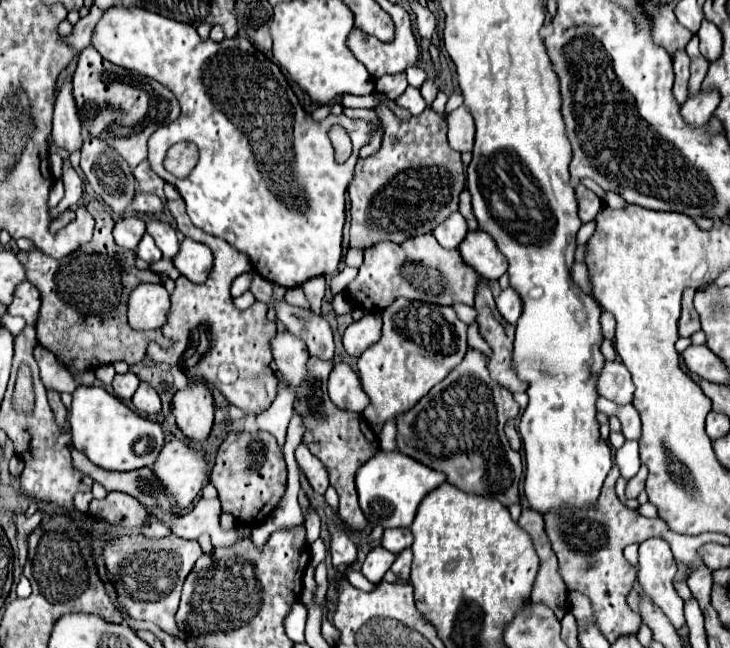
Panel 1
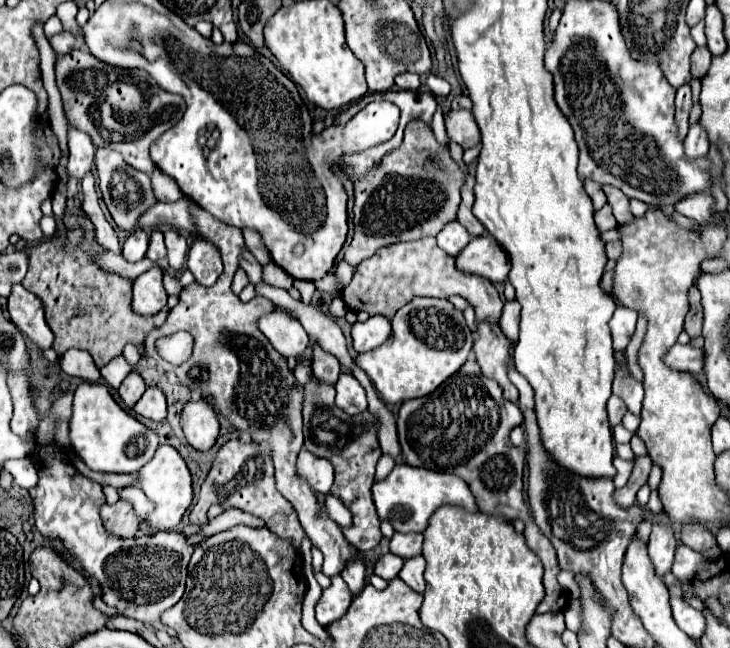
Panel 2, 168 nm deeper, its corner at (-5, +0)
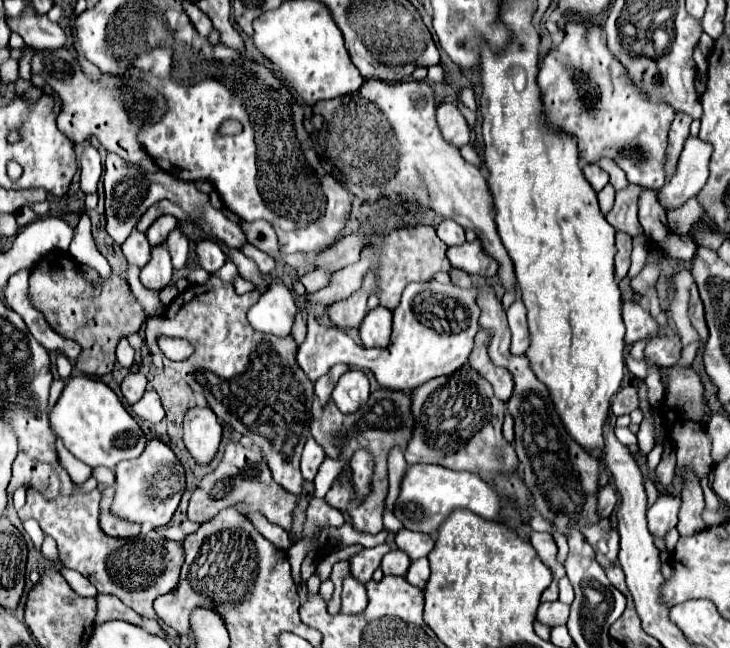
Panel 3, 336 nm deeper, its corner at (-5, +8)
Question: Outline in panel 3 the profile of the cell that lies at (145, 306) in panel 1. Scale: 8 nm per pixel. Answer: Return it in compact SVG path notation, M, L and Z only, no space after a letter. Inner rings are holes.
M158 245L152 249L152 259L142 267L140 281L150 291L162 291L172 277L172 263L168 249L164 245Z

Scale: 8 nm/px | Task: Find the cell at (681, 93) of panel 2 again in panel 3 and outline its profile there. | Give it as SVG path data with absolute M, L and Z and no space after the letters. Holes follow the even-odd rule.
M676 113L676 119L670 129L670 143L668 143L668 163L666 163L666 177L668 179L676 171L676 163L678 163L682 145L686 141L686 137L690 135L690 123L692 123L692 117L688 113Z

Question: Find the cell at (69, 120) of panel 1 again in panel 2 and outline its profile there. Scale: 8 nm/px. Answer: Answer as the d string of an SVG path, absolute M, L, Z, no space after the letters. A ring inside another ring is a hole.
M68 129L68 147L70 147L68 175L74 175L76 179L82 179L88 173L92 173L96 147L88 139L88 135L84 135L82 131Z

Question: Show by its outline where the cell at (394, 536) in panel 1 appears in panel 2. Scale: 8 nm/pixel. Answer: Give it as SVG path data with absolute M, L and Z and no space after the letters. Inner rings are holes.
M394 533L390 541L390 551L402 559L412 559L422 555L422 533Z

